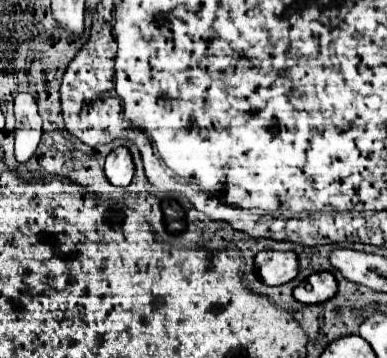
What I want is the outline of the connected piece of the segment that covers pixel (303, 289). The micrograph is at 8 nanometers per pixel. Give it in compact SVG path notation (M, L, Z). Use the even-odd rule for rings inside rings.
M317 272L309 276L293 292L295 300L303 304L321 304L333 298L335 294L337 294L337 280L331 272Z

